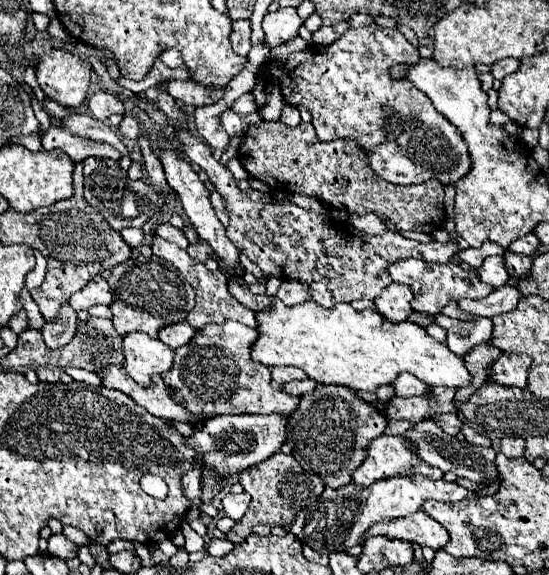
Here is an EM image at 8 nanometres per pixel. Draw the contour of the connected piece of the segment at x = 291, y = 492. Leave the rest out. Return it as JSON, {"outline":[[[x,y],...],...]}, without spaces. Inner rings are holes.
{"outline":[[[282,452],[272,454],[266,462],[260,462],[258,466],[252,466],[250,470],[244,470],[240,474],[240,484],[252,496],[252,502],[244,518],[238,520],[236,526],[226,534],[228,540],[236,544],[246,540],[252,534],[252,528],[256,524],[266,524],[270,528],[292,526],[298,512],[308,508],[308,504],[314,504],[320,498],[322,490],[326,488],[316,474],[306,472],[290,454],[282,454]]]}

